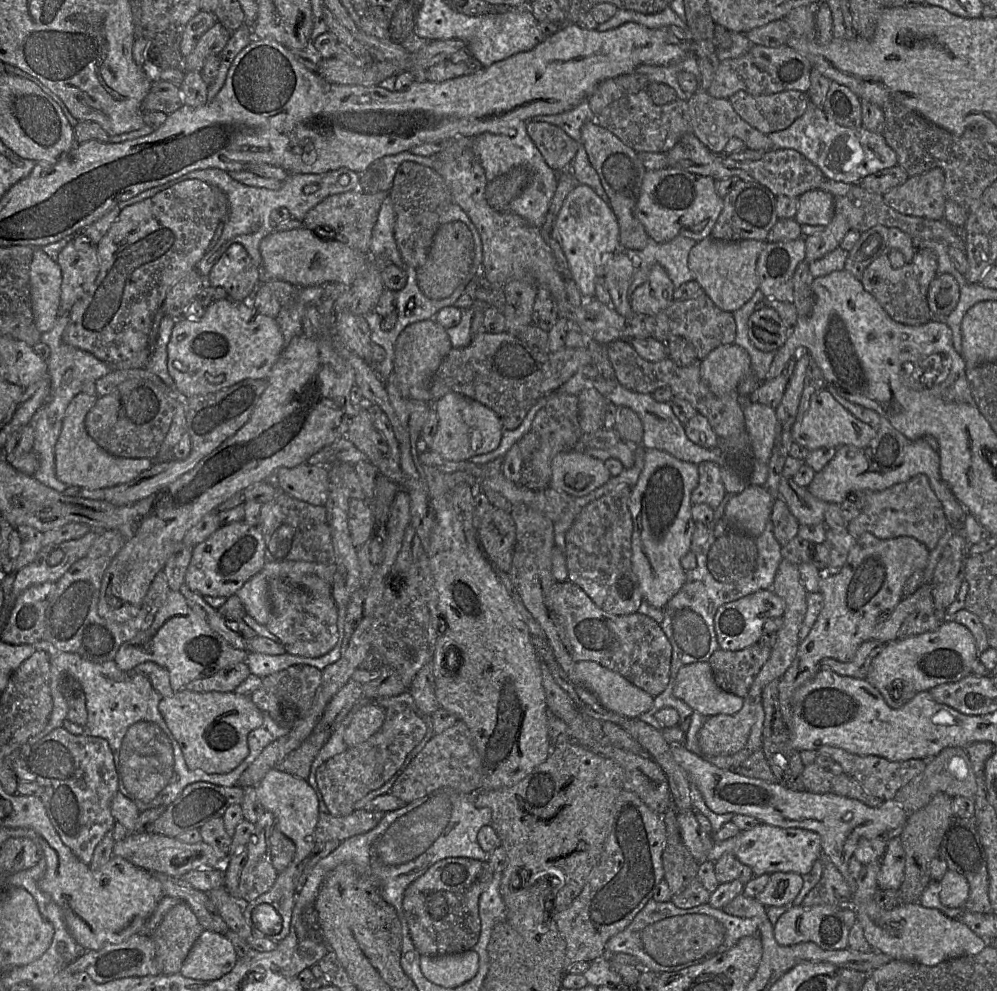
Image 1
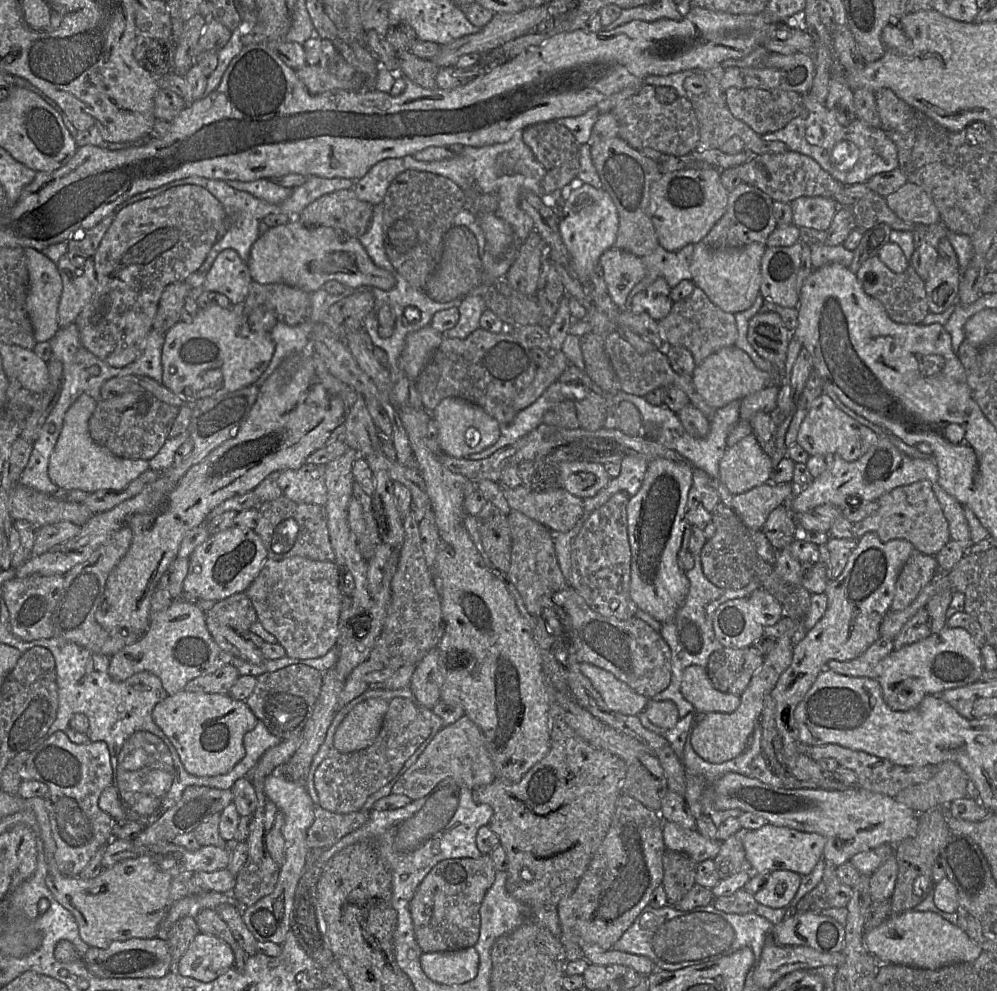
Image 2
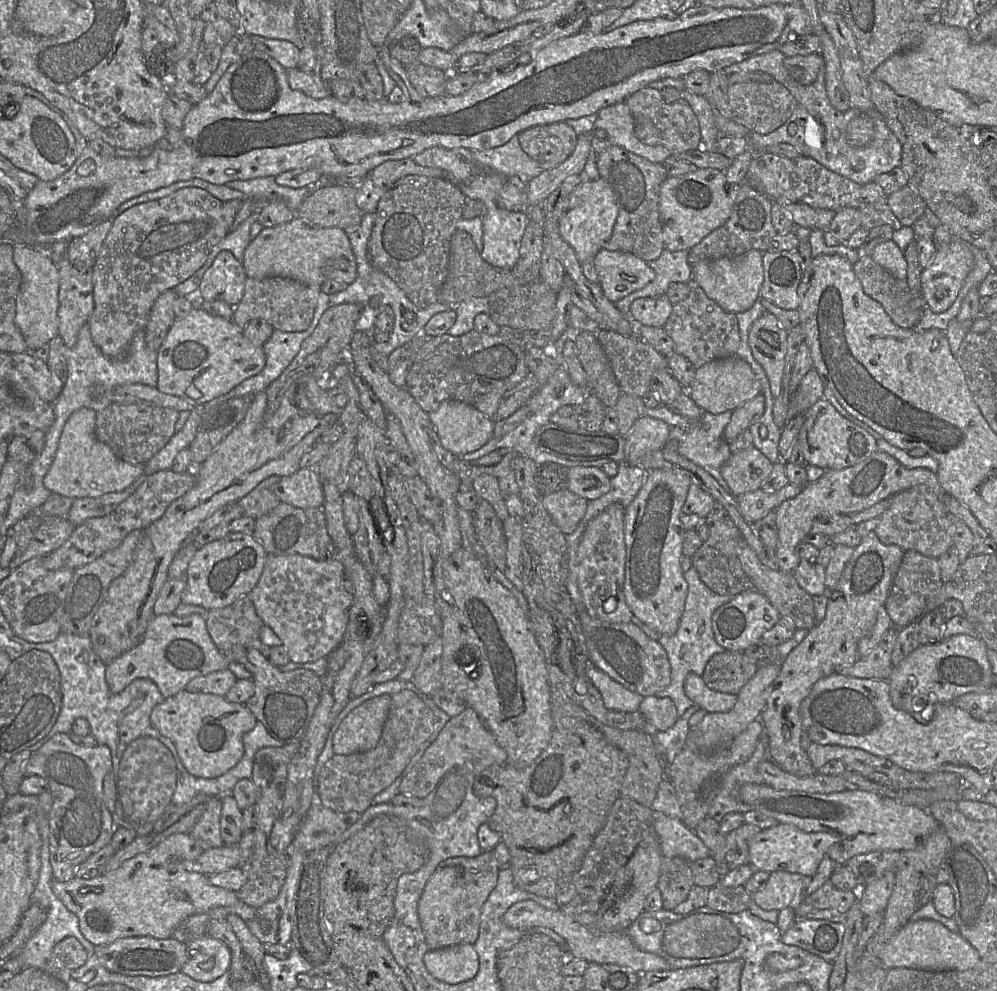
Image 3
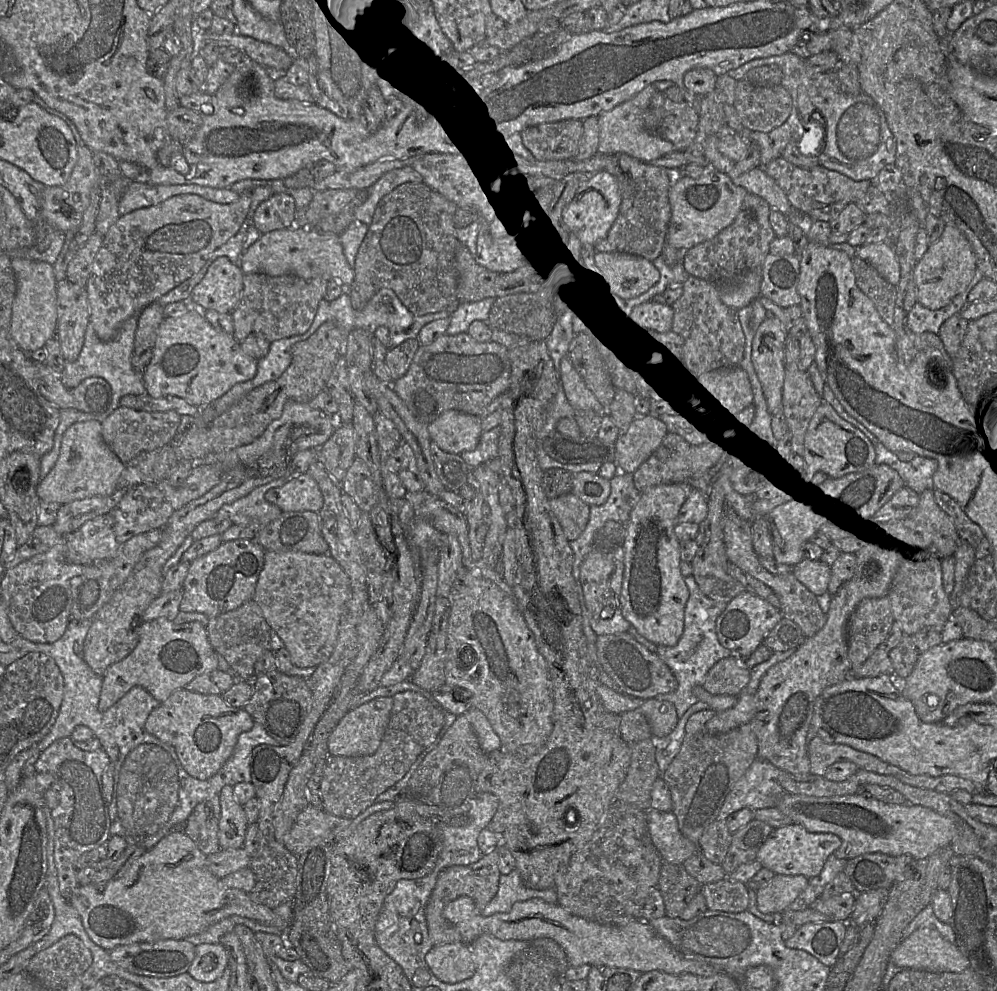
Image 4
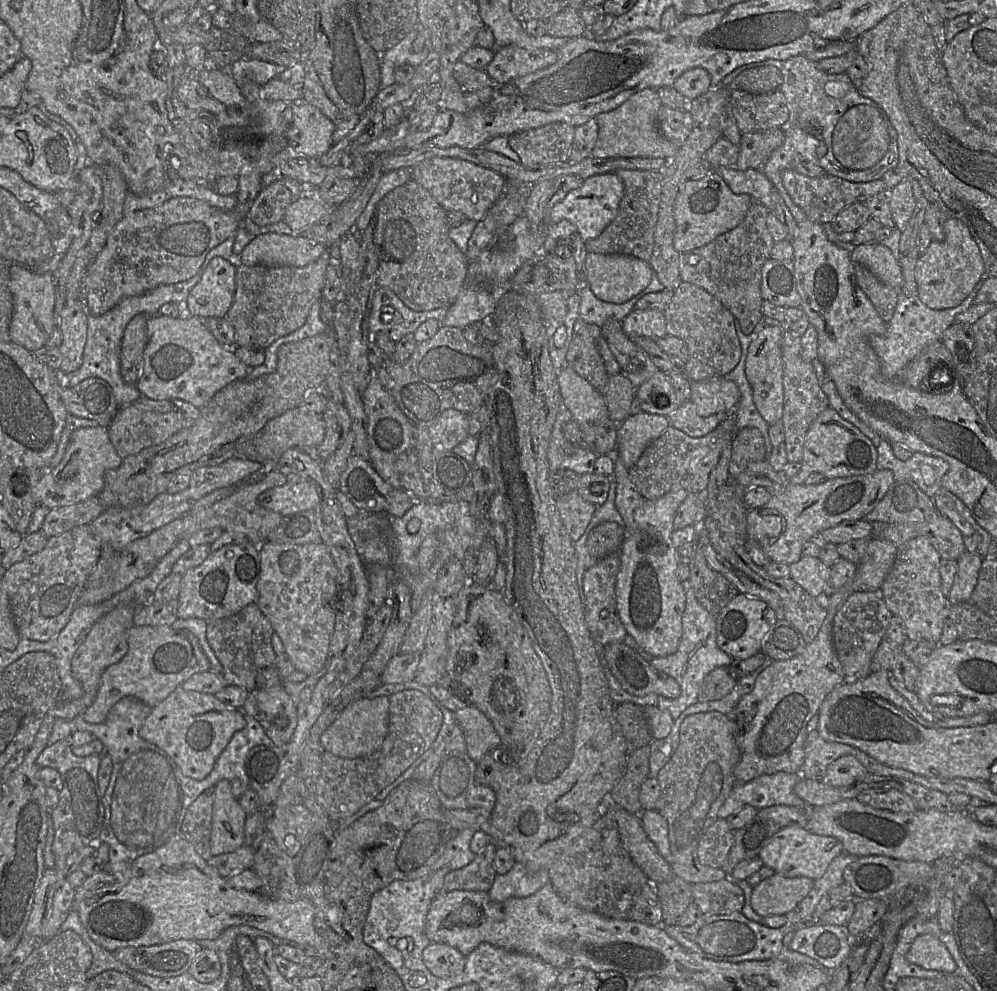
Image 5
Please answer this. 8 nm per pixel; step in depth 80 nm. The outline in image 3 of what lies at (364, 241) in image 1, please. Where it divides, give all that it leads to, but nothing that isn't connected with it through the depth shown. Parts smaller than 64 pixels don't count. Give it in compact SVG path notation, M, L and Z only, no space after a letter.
M328 184L321 186L309 194L296 211L296 215L319 227L336 227L347 233L352 232L356 230L365 214L356 204L356 191L356 187L350 185Z

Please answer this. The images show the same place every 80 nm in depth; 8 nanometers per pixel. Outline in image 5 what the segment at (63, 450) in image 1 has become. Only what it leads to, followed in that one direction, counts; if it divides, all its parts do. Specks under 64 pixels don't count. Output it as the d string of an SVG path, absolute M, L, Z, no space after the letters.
M106 426L76 429L70 438L65 455L59 465L46 469L33 488L33 498L37 505L54 509L98 496L104 486L107 470L120 466L122 458L114 448Z

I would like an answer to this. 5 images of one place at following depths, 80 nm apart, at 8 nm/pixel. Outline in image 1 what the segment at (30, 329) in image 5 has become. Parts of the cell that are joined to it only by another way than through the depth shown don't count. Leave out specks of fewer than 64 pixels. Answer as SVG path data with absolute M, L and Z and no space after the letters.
M35 248L30 265L30 292L34 321L40 333L50 331L61 304L62 271L41 248Z

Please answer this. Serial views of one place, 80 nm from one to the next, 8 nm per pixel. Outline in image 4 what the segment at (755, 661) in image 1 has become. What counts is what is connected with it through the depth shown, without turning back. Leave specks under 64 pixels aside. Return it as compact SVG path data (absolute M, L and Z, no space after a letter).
M732 655L716 662L707 672L703 687L713 695L738 696L750 680L750 668L742 657Z

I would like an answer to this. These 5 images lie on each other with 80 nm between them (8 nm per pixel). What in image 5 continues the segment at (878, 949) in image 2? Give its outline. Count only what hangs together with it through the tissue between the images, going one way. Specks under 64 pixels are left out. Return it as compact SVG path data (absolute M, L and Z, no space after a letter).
M929 934L919 935L914 939L906 959L926 970L954 973L957 968L946 946Z

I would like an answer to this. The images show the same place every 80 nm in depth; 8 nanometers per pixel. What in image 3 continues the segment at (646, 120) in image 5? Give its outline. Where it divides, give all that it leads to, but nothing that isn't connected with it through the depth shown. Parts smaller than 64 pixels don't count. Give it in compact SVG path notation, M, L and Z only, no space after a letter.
M625 101L601 109L593 124L591 147L594 153L598 155L610 146L622 147L654 163L663 164L671 156L671 152L665 147L644 144L636 137L633 116Z

